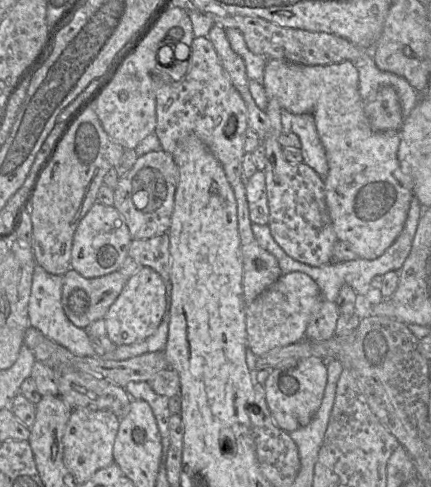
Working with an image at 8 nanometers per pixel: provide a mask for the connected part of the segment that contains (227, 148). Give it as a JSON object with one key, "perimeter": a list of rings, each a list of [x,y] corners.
{"perimeter":[[[208,37],[194,38],[187,60],[174,58],[169,65],[154,69],[154,94],[156,101],[154,133],[159,138],[163,151],[173,154],[179,140],[187,135],[195,135],[217,158],[231,186],[243,177],[244,133],[248,128],[247,106],[240,93],[226,77],[218,54]]]}

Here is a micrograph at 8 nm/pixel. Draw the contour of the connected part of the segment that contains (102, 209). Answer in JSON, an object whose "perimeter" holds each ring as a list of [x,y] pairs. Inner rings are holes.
{"perimeter":[[[95,202],[79,222],[72,241],[70,267],[85,278],[116,271],[124,262],[132,237],[124,217],[114,206]]]}

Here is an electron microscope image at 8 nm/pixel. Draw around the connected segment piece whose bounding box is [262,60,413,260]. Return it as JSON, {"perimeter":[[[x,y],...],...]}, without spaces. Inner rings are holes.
{"perimeter":[[[267,60],[262,84],[268,99],[276,99],[292,114],[311,114],[325,149],[328,173],[324,178],[325,200],[338,241],[348,243],[359,258],[380,257],[401,233],[413,198],[412,179],[400,167],[397,152],[400,132],[374,131],[364,111],[358,89],[357,64],[344,61],[330,65],[302,65],[286,60]]]}

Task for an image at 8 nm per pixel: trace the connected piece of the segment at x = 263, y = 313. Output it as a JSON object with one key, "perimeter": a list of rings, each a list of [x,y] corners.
{"perimeter":[[[290,272],[281,275],[258,298],[246,303],[248,348],[259,358],[274,349],[304,340],[311,317],[322,301],[318,285],[306,273]]]}

